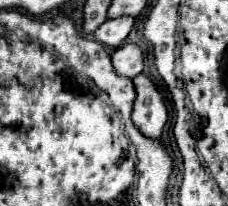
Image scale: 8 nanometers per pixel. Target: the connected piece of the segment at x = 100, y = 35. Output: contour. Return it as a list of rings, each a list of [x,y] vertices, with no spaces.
[[[118,16],[118,18],[110,18],[106,20],[92,36],[102,42],[104,46],[112,46],[112,48],[118,48],[120,44],[124,44],[124,40],[128,38],[132,26],[134,26],[136,18],[134,16]]]

